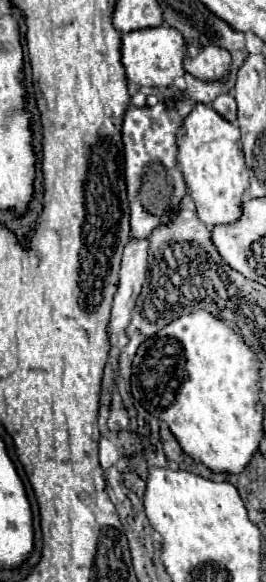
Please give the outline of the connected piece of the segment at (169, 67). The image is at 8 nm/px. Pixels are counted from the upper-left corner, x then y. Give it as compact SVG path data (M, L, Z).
M152 27L142 31L122 33L120 43L120 61L126 71L126 79L136 87L170 87L176 77L184 75L184 59L186 59L186 41L172 27Z

